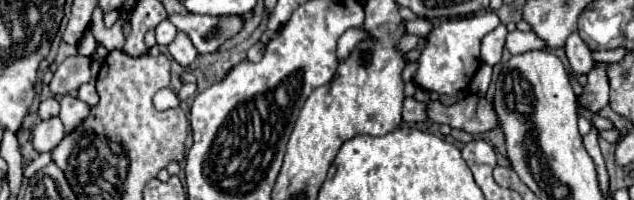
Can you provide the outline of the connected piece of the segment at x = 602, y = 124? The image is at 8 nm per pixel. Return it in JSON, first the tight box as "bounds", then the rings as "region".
{"bounds":[579,109,614,130],"region":[[[579,109],[579,117],[585,117],[585,119],[589,119],[598,130],[609,130],[614,127],[612,121],[600,116],[599,114],[587,111],[587,109]]]}

